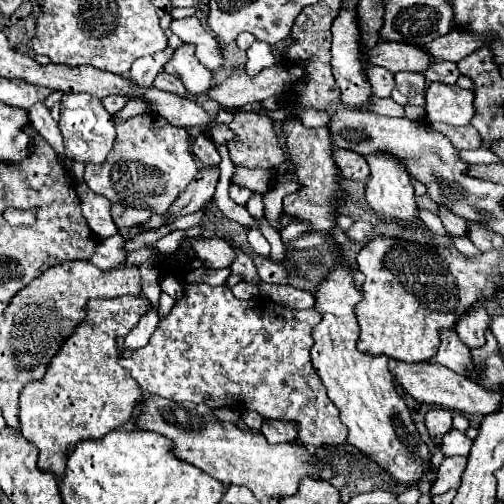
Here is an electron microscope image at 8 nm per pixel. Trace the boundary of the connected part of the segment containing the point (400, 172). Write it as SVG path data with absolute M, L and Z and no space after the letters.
M378 152L378 154L366 154L366 164L370 168L370 180L364 182L366 186L366 202L372 206L374 212L378 214L386 214L392 216L396 220L402 220L404 226L412 226L414 222L420 222L416 212L416 200L414 200L414 188L410 184L410 176L406 172L406 168L392 156L386 152Z

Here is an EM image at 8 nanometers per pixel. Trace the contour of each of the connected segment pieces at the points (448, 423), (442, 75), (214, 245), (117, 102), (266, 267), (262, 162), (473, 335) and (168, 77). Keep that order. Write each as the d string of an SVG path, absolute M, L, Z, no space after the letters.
M434 408L426 414L426 428L432 438L442 438L452 428L452 412L446 408Z
M434 60L432 66L424 72L428 82L444 82L444 84L456 84L460 72L458 66L450 60Z
M198 236L190 242L190 250L194 250L194 256L200 258L208 268L228 268L234 260L234 250L220 238Z
M108 96L106 100L102 100L102 104L104 104L104 108L114 116L116 112L120 112L122 110L122 106L128 102L128 98L124 98L124 96Z
M252 256L252 262L254 262L254 268L256 268L256 272L258 272L262 282L268 282L268 284L290 284L286 268L270 262L264 256Z
M236 112L228 128L234 134L228 142L228 150L236 166L278 168L286 162L286 154L274 130L274 120L264 112Z
M472 306L472 310L464 314L456 324L456 332L458 332L458 338L462 338L462 342L470 350L476 350L478 346L484 346L486 342L484 334L488 326L490 326L490 316L486 314L486 310L482 306Z
M166 72L158 74L158 78L154 78L154 86L158 90L172 92L172 94L178 94L178 96L184 96L184 92L186 92L184 86L182 86L182 82L178 82L178 78L174 78L172 74L166 74Z

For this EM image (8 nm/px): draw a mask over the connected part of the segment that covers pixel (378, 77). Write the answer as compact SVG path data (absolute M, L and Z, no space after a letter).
M368 66L368 80L372 84L372 94L378 98L388 98L394 88L394 74L386 68Z

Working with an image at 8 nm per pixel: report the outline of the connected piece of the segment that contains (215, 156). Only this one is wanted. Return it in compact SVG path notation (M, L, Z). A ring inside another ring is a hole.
M198 134L196 136L196 140L192 144L192 152L194 152L194 156L198 156L198 160L204 160L202 162L204 166L214 166L214 164L220 162L220 154L218 154L214 142L208 140L204 134Z

